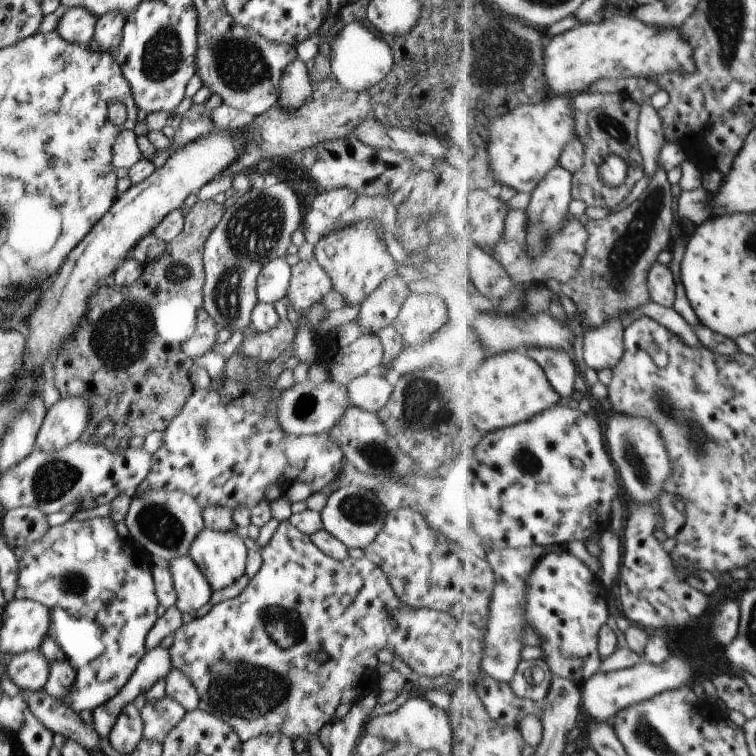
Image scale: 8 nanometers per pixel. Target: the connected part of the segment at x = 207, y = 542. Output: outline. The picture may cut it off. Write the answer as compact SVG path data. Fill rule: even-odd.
M205 527L190 544L188 553L198 569L204 574L210 584L211 590L218 591L230 584L234 584L241 576L245 574L247 562L247 548L245 546L245 535L236 529L217 530L211 527Z

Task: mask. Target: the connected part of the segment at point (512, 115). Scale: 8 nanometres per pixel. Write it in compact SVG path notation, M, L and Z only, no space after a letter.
M552 95L540 105L523 105L506 115L500 115L494 124L492 147L483 154L491 188L510 186L518 192L530 193L558 167L570 144L578 140L573 96Z

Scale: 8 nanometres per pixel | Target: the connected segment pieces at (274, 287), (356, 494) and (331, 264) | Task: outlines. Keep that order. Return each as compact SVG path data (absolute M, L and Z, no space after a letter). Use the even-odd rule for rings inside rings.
M285 257L268 262L257 279L257 301L272 303L282 301L287 294L292 267Z
M349 485L334 491L328 491L328 503L324 509L319 512L322 522L322 529L326 530L331 536L334 536L339 542L342 542L348 549L364 549L382 529L386 510L370 490L362 489L356 485Z
M372 220L353 221L342 230L321 237L315 245L314 259L329 274L333 290L342 294L349 306L361 304L387 277L396 273L398 263L388 252L381 227Z

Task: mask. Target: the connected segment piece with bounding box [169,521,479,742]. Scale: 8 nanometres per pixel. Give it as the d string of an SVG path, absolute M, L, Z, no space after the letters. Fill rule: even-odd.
M280 521L280 525L274 536L261 550L264 560L259 572L248 582L248 586L236 598L220 602L213 606L212 610L202 616L195 617L188 624L182 624L173 633L173 644L169 649L171 666L183 671L190 683L194 686L199 697L199 709L225 721L242 742L257 738L259 735L284 734L286 737L296 739L313 739L317 737L320 730L335 717L335 710L340 704L354 705L366 695L377 696L380 694L380 674L377 672L379 666L378 655L383 649L396 651L396 655L418 675L432 679L444 678L464 666L475 666L478 663L479 652L477 633L467 633L463 630L463 625L456 621L450 614L432 611L429 609L412 609L402 605L390 587L387 576L379 570L369 559L346 558L338 561L323 554L312 542L310 536L298 531L289 521ZM326 650L329 660L324 665L314 661L314 652ZM248 668L254 670L254 674L248 674Z

